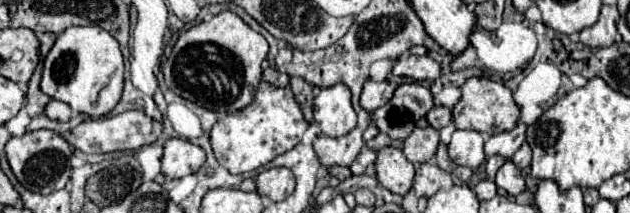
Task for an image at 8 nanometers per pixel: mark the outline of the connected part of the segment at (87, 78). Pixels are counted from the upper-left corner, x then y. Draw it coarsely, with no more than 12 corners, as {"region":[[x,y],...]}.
{"region":[[97,25],[69,27],[41,89],[73,113],[119,103],[125,63]]}

